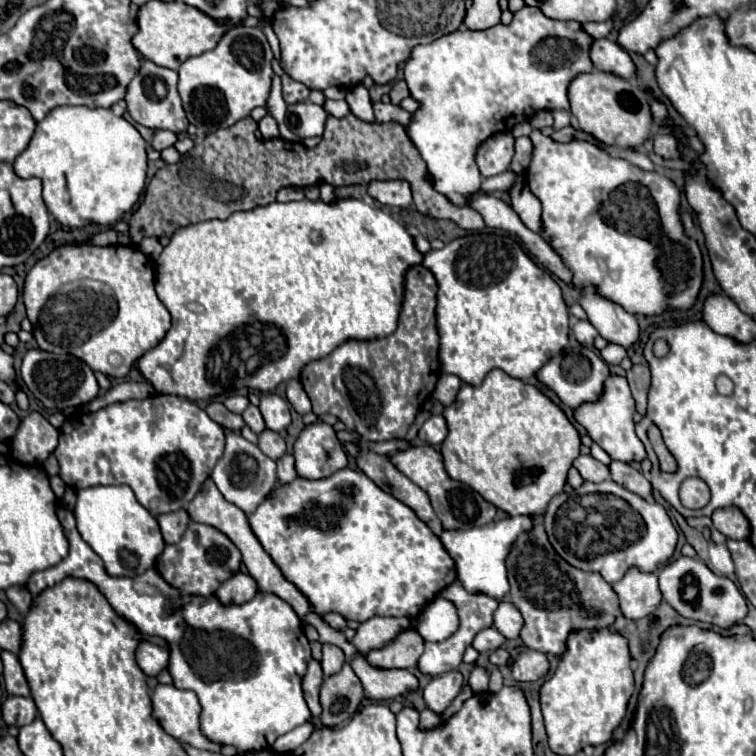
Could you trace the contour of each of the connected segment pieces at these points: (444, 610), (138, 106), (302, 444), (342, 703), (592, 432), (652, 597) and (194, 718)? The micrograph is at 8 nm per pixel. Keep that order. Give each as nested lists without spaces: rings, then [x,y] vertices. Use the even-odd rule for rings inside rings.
[[[432,600],[422,614],[418,616],[416,630],[422,634],[424,640],[428,642],[440,642],[452,636],[458,628],[458,616],[456,608],[448,600]]]
[[[142,60],[142,66],[140,66],[138,74],[132,78],[132,82],[128,84],[128,92],[124,98],[128,104],[130,116],[138,124],[154,128],[154,130],[172,130],[176,134],[186,132],[188,120],[182,110],[182,102],[180,102],[180,94],[178,94],[176,84],[178,84],[178,74],[174,70],[156,66],[150,60]]]
[[[314,422],[300,432],[294,444],[294,456],[298,476],[310,480],[328,478],[348,464],[348,456],[336,430],[326,422]]]
[[[346,664],[338,674],[324,680],[320,692],[322,714],[318,718],[318,726],[330,730],[342,726],[356,714],[362,698],[364,688],[350,664]]]
[[[608,376],[598,400],[584,402],[574,410],[576,422],[586,428],[592,442],[596,442],[602,450],[606,450],[612,460],[642,462],[646,458],[646,450],[634,432],[632,414],[634,414],[634,398],[630,394],[630,388],[624,376]]]
[[[630,568],[612,588],[618,594],[622,614],[632,620],[650,614],[662,600],[656,576],[652,572],[640,572],[638,568]]]
[[[158,684],[152,696],[152,704],[154,716],[170,736],[194,748],[222,754],[224,746],[208,740],[200,732],[200,702],[196,700],[194,692]]]

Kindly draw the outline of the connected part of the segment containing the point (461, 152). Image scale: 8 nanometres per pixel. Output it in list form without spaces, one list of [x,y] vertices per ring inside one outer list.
[[[524,6],[514,14],[510,26],[496,24],[480,32],[462,28],[438,38],[428,46],[416,46],[406,62],[404,76],[410,94],[422,104],[422,108],[414,112],[414,120],[408,124],[408,130],[428,166],[428,172],[432,172],[432,180],[436,180],[436,184],[432,184],[436,192],[444,194],[452,204],[464,206],[464,196],[468,196],[468,192],[480,192],[482,174],[474,162],[474,152],[480,142],[496,132],[512,130],[538,110],[568,110],[566,90],[570,80],[592,70],[588,56],[590,44],[592,38],[580,28],[578,22],[552,20],[538,8]]]

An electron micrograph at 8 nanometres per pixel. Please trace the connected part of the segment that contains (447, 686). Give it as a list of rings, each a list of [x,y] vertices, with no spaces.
[[[458,670],[444,672],[440,676],[434,676],[424,686],[424,700],[430,708],[442,712],[456,698],[460,686],[462,686],[462,674]]]

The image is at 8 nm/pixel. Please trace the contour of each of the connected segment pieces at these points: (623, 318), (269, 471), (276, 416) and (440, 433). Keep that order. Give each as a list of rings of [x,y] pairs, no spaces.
[[[596,288],[580,290],[580,306],[586,310],[590,324],[604,340],[624,348],[638,340],[640,330],[636,318],[620,308],[620,304],[612,304],[612,300],[604,300],[604,296],[596,296]]]
[[[228,432],[226,434],[226,450],[224,450],[222,458],[216,462],[216,468],[212,472],[212,480],[226,500],[234,502],[238,508],[242,508],[246,514],[250,514],[274,488],[276,462],[270,460],[268,456],[264,456],[262,450],[256,444],[248,442],[240,432]]]
[[[264,394],[260,396],[260,412],[264,416],[266,428],[280,432],[284,428],[288,428],[290,424],[290,406],[284,398],[280,398],[278,394]]]
[[[430,416],[422,424],[422,428],[418,430],[418,438],[424,440],[424,442],[428,442],[428,444],[432,444],[432,446],[442,444],[442,440],[446,438],[446,434],[448,434],[448,430],[446,430],[446,422],[444,422],[442,416]]]

